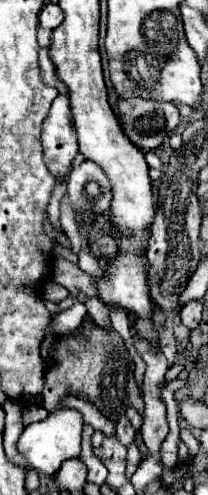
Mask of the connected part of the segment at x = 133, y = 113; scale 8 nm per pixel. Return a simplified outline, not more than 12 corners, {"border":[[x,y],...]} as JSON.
{"border":[[119,100],[119,122],[139,150],[157,150],[179,110],[155,100]]}

